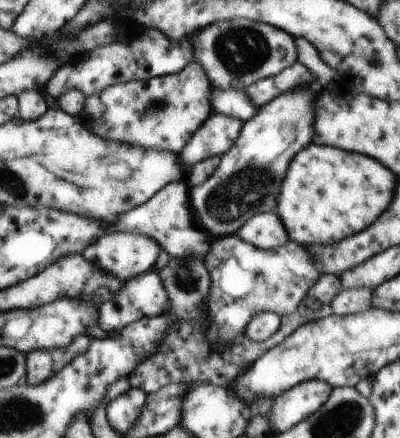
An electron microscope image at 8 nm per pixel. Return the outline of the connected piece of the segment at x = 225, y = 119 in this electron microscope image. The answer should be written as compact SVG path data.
M213 113L205 120L190 142L179 152L181 166L189 168L211 156L224 156L237 142L245 123L234 116Z

